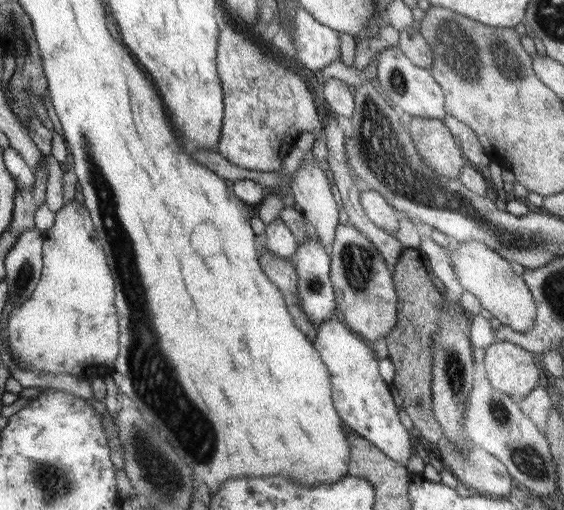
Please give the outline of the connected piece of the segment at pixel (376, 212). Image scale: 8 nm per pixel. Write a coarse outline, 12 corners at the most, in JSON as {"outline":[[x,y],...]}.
{"outline":[[372,189],[361,192],[369,220],[388,235],[398,231],[398,212]]}

